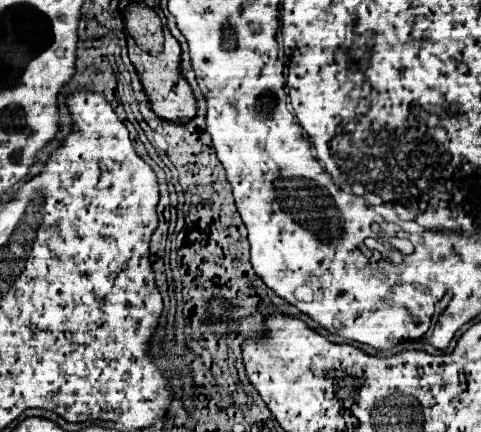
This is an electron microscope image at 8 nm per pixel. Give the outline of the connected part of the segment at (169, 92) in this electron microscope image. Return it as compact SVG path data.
M165 29L163 51L157 55L139 49L133 39L127 39L127 47L129 47L129 59L135 65L139 77L141 77L141 83L149 95L151 107L157 111L157 115L161 115L163 119L175 121L175 123L185 123L185 119L193 119L193 115L197 113L195 97L191 93L191 87L185 83L185 79L181 79L181 75L177 75L177 63L181 61L181 47L179 47L177 39Z

